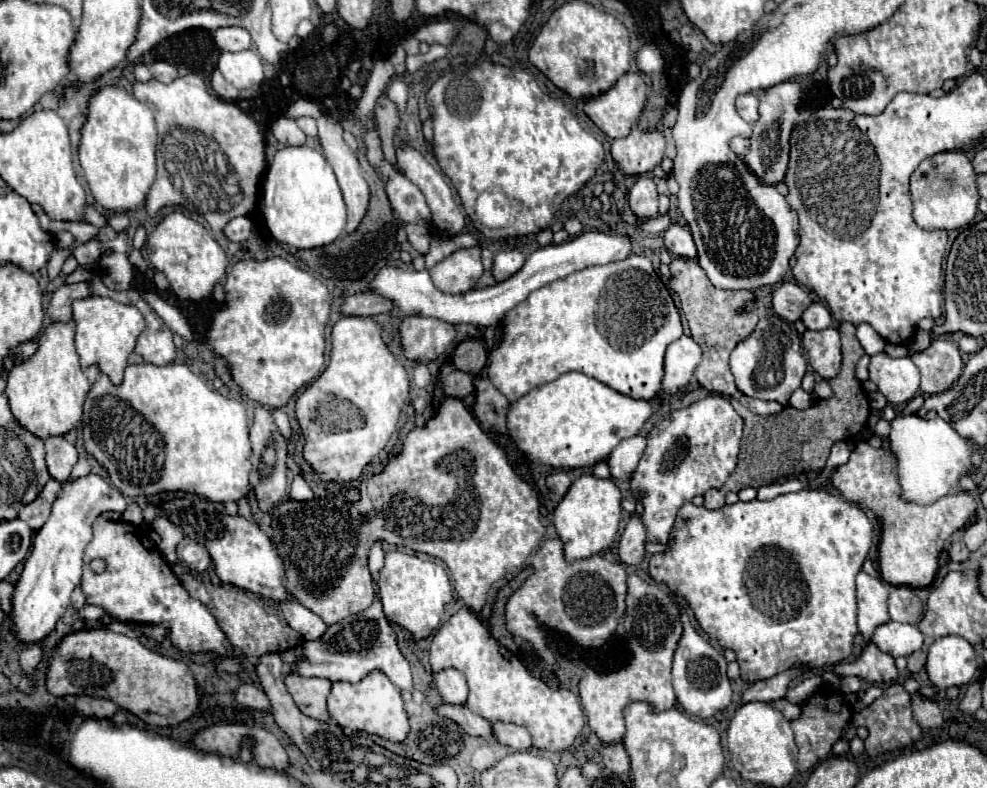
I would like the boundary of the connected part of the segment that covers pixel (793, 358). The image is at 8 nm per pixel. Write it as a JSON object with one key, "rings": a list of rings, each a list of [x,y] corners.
{"rings":[[[771,314],[761,318],[753,334],[731,352],[731,368],[735,384],[745,396],[759,400],[775,400],[785,406],[791,394],[801,386],[801,380],[807,372],[807,358],[803,354],[801,338],[795,326],[779,318],[777,314]]]}

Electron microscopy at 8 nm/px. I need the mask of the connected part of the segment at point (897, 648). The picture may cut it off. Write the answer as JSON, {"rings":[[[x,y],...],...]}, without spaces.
{"rings":[[[887,622],[875,628],[871,642],[877,644],[883,652],[897,658],[897,656],[909,656],[917,652],[923,644],[923,634],[915,624]]]}

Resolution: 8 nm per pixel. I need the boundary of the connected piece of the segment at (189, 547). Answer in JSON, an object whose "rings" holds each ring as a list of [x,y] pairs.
{"rings":[[[183,538],[183,540],[179,542],[179,546],[177,546],[177,558],[179,558],[183,564],[187,564],[191,570],[197,570],[197,572],[207,570],[209,564],[211,564],[209,552],[207,552],[201,544],[193,542],[191,538]]]}

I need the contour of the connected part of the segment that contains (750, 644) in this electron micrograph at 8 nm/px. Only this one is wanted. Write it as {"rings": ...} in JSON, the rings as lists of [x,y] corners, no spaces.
{"rings":[[[795,492],[795,494],[781,494],[773,500],[751,500],[751,502],[735,502],[731,506],[723,506],[719,510],[707,510],[703,506],[695,506],[691,502],[683,504],[677,512],[675,524],[669,534],[667,550],[663,554],[653,554],[649,560],[649,572],[655,580],[665,582],[671,592],[681,594],[691,610],[699,626],[715,638],[723,648],[731,648],[737,654],[737,662],[741,666],[741,678],[747,682],[771,678],[785,668],[793,666],[795,662],[809,664],[811,668],[833,666],[841,660],[845,662],[853,652],[853,638],[857,636],[857,600],[855,600],[855,576],[867,558],[867,552],[873,542],[873,524],[867,514],[853,502],[847,502],[841,496],[831,496],[825,492]]]}

